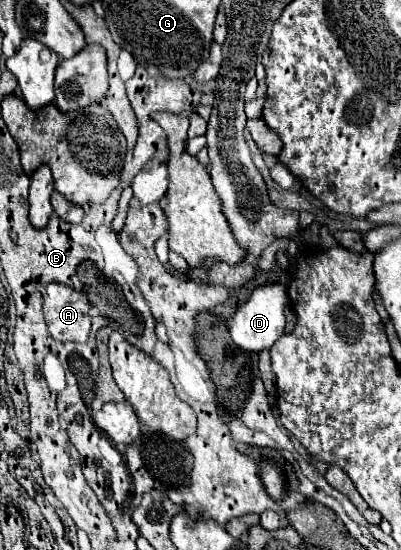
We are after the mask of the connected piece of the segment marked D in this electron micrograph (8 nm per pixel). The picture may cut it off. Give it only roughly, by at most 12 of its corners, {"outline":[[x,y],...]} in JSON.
{"outline":[[255,288],[229,320],[245,352],[271,348],[285,332],[287,290]]}

